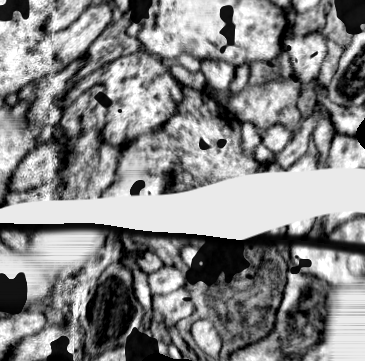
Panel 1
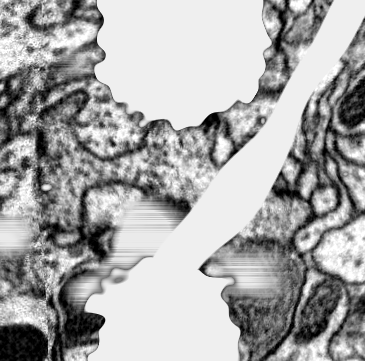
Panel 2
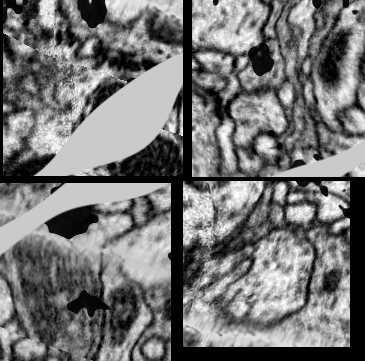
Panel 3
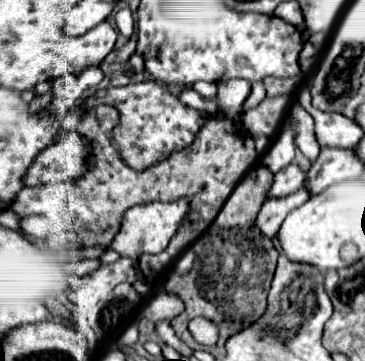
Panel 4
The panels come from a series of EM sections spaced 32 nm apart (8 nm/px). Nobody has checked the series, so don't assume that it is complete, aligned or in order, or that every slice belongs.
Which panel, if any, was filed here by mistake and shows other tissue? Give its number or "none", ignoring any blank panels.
none

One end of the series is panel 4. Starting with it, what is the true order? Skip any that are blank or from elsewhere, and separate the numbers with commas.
4, 1, 2, 3

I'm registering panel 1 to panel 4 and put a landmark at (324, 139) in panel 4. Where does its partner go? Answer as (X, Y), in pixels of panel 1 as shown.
(339, 129)

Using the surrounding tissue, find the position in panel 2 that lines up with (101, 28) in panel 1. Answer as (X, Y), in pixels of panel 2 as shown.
(88, 40)

